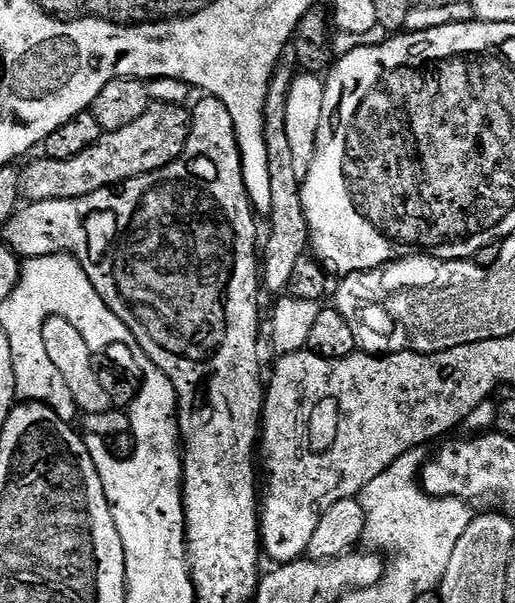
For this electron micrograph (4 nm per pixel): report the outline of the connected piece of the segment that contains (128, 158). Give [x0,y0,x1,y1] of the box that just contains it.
[21,103,189,201]

